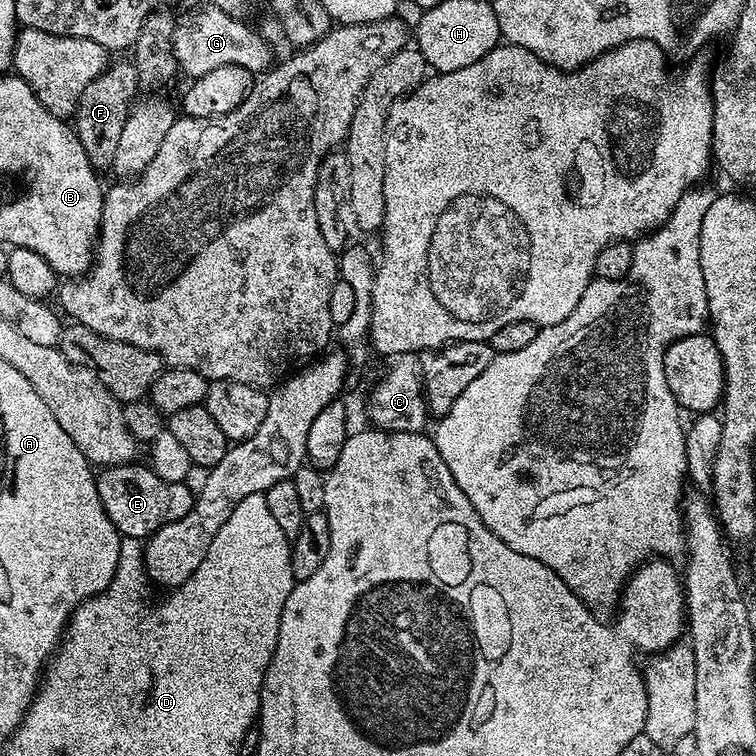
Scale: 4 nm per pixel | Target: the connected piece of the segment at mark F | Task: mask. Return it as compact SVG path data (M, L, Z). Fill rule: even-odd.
M120 59L124 60L118 61L117 64L116 61L109 63L104 72L98 74L98 78L94 78L90 86L86 86L86 90L82 90L76 103L74 131L80 139L86 158L97 170L111 169L114 149L118 147L118 138L122 135L122 126L126 126L130 105L138 92L136 68L132 65L131 59Z

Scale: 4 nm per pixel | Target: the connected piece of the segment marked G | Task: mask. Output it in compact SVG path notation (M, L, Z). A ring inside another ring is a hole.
M209 2L203 6L204 8L188 8L184 13L179 13L176 16L172 46L176 67L183 75L185 72L188 78L195 78L202 74L210 74L210 70L218 70L218 66L238 66L249 74L260 74L273 63L272 52L268 49L267 42L258 33L251 32L243 24L243 19L224 13L223 10L216 8Z

